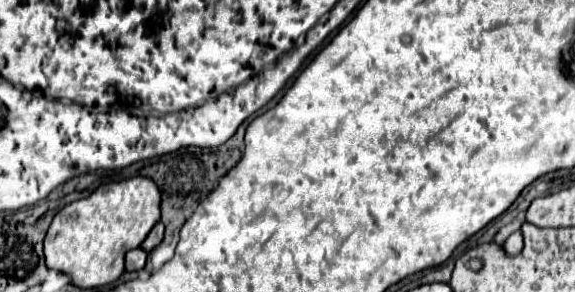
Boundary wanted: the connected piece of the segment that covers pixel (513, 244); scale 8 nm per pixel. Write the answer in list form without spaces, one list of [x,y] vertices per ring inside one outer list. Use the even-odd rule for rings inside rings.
[[[517,230],[510,235],[503,244],[504,250],[508,255],[517,255],[523,248],[523,238],[521,230]]]

